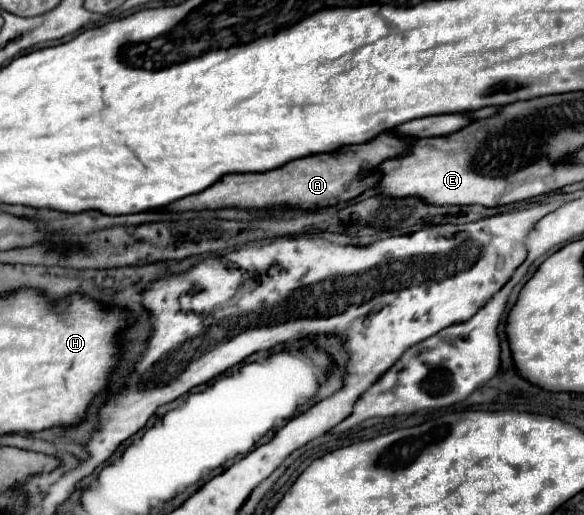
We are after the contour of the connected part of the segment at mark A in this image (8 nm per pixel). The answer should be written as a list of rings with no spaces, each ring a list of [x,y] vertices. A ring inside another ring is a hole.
[[[380,133],[376,139],[360,145],[346,145],[332,153],[318,153],[312,157],[290,161],[278,169],[264,173],[236,173],[226,175],[216,181],[206,191],[174,201],[160,211],[200,211],[200,209],[266,209],[266,207],[300,207],[300,209],[318,209],[330,207],[340,201],[350,201],[372,189],[378,183],[378,165],[384,159],[396,157],[408,149],[408,139],[400,139],[392,133]]]

